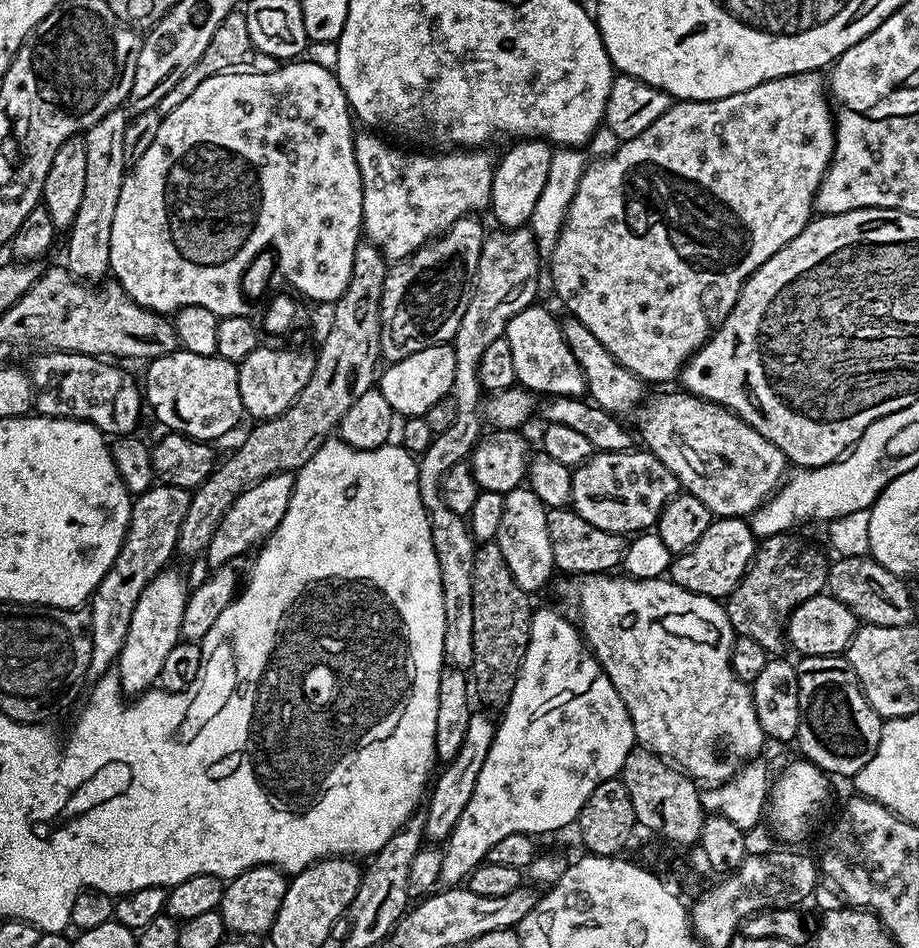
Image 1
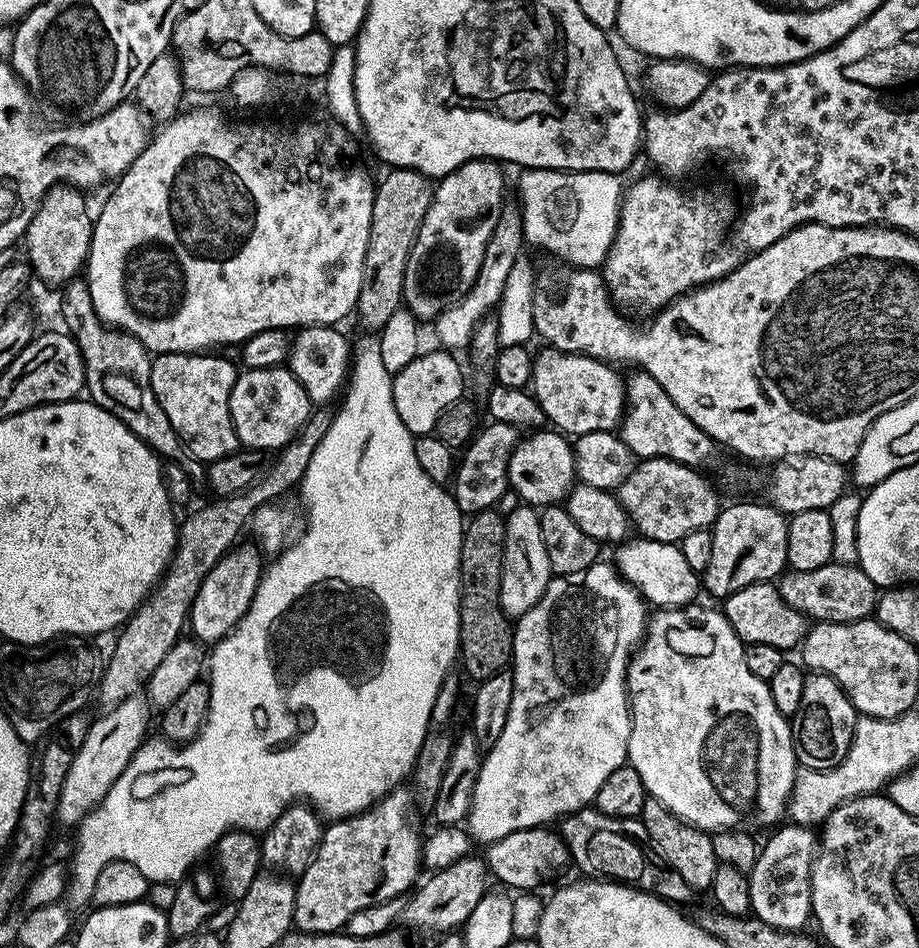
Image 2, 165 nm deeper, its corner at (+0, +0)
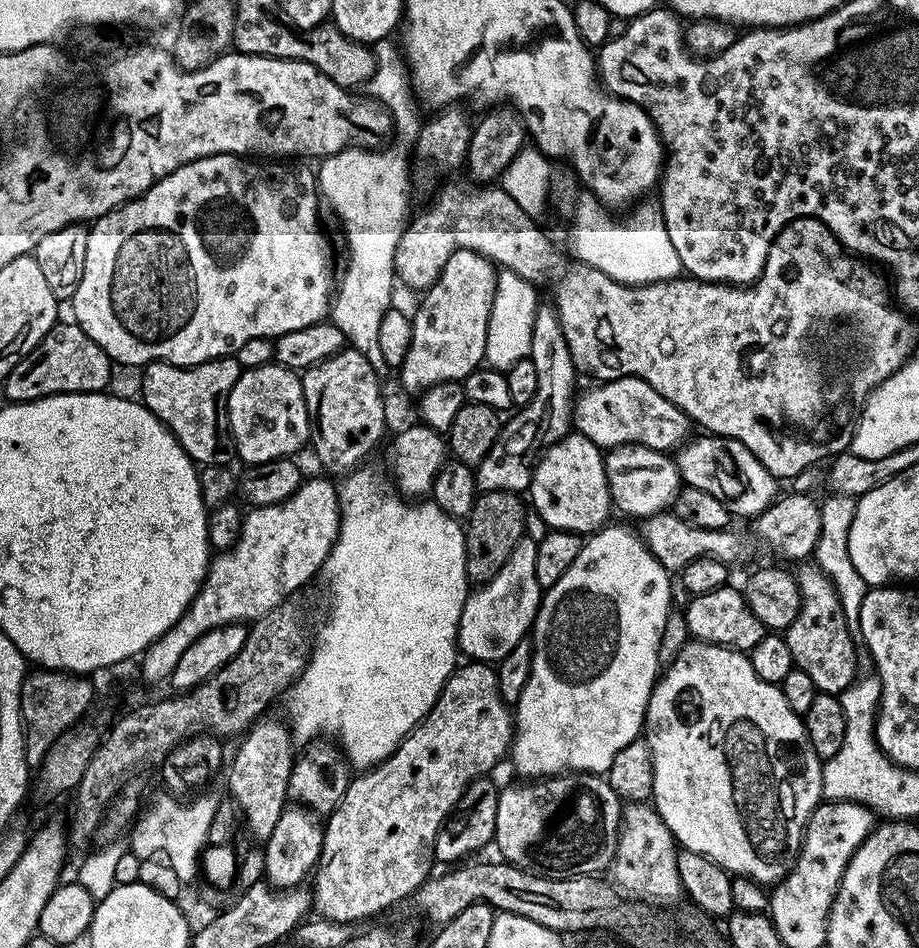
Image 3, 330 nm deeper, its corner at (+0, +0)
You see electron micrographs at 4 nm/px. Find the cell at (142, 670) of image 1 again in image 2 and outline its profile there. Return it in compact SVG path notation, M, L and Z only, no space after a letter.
M135 694L107 709L101 720L93 719L89 723L84 740L79 741L80 749L77 747L73 751L70 768L62 784L55 815L59 823L79 825L86 814L104 803L110 786L118 782L122 770L126 770L126 766L149 735L148 712L150 713L150 705L147 699L143 695Z

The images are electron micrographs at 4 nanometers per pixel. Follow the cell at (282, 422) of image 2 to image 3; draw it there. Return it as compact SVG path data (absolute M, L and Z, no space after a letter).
M269 362L264 365L260 365L257 368L245 367L241 371L238 382L234 382L234 390L230 390L230 398L228 399L228 425L232 431L232 437L236 443L236 454L237 457L242 461L245 460L245 465L251 466L254 464L265 464L271 460L283 460L285 458L295 457L297 454L296 451L300 447L307 445L310 440L310 433L308 431L308 411L306 410L306 398L304 397L304 391L300 385L301 377L297 375L293 369L283 368L281 364L275 362Z

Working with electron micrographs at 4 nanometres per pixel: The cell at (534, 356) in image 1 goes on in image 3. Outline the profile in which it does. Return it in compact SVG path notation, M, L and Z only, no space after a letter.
M619 376L616 380L593 383L593 388L581 391L575 397L572 423L581 436L590 438L602 450L623 444L641 444L665 454L679 449L689 439L693 421L680 408L674 406L654 386L637 376Z

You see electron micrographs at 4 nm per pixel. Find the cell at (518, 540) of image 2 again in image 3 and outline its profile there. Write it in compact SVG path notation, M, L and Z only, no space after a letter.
M523 538L492 581L469 591L457 636L457 647L468 655L465 657L481 663L497 663L529 635L542 595L538 578L534 578L535 554L536 542Z

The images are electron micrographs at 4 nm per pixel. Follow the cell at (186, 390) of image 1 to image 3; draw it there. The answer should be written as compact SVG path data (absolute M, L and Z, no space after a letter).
M235 355L220 356L189 368L154 360L143 369L139 393L143 404L176 435L182 450L197 465L228 466L237 459L236 443L228 425L230 390L234 390L242 371L242 364L236 359Z

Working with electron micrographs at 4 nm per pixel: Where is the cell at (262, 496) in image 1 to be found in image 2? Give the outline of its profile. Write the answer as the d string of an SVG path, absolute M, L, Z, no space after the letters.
M237 543L225 552L223 558L212 567L210 574L206 574L194 598L188 628L190 632L192 630L191 635L200 643L215 645L244 617L246 610L250 610L250 602L254 602L254 594L258 590L262 575L262 552L255 543L244 543Z

